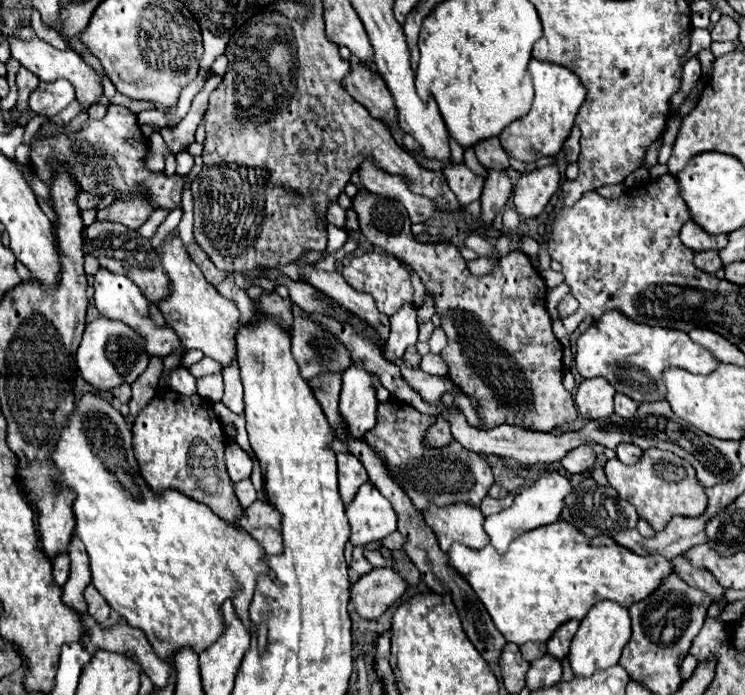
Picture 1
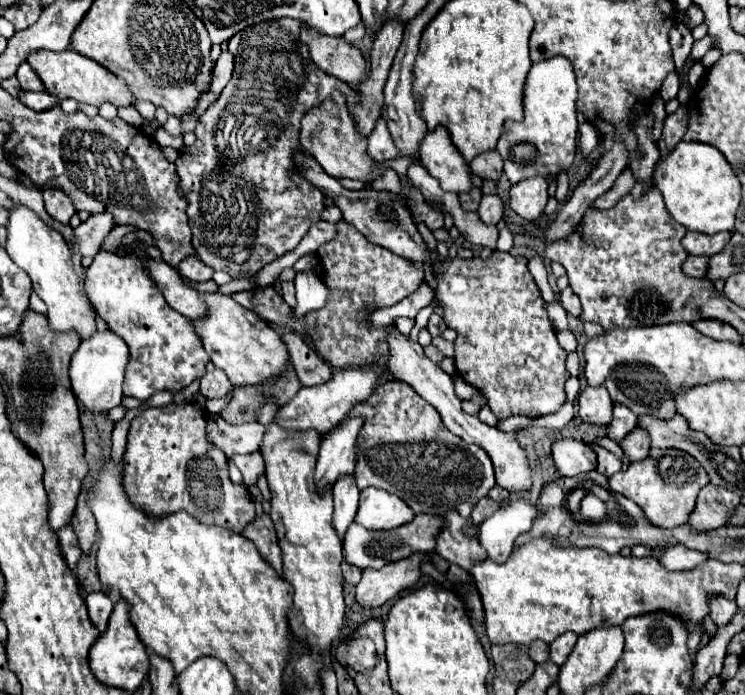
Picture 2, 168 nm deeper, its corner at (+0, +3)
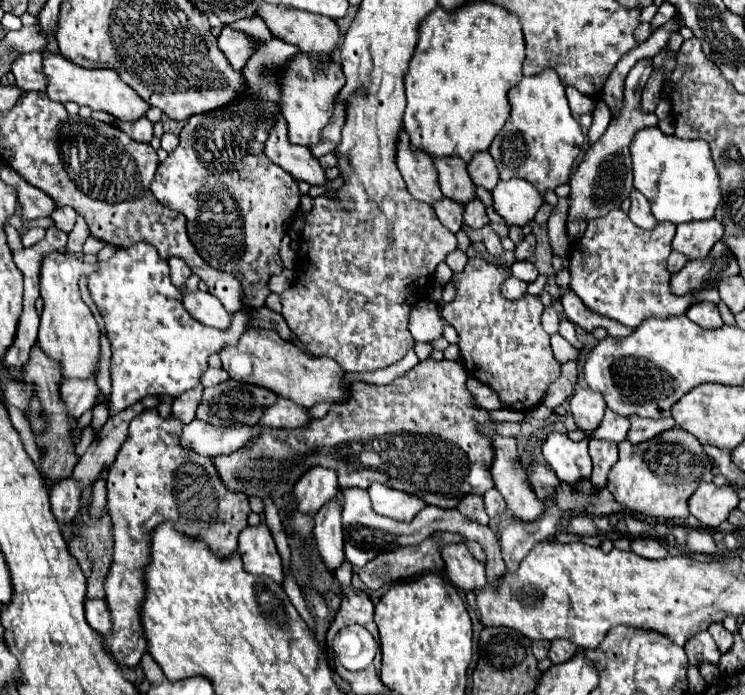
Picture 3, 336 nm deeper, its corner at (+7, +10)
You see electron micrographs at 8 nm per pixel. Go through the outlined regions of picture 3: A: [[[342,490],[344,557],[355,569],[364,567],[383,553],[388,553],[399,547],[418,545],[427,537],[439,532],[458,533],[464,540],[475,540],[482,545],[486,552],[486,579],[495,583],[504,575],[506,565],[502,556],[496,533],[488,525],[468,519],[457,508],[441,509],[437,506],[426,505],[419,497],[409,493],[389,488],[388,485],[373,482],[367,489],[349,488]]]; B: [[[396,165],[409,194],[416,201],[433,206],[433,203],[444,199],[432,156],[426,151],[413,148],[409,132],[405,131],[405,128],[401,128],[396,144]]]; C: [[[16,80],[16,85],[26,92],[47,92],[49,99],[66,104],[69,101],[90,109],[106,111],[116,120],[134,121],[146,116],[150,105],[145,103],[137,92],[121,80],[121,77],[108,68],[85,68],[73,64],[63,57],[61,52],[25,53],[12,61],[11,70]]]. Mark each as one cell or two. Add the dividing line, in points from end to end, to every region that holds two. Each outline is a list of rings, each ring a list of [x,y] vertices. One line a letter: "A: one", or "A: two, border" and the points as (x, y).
A: two, border (366, 489), (371, 507), (376, 512), (397, 520), (411, 519), (426, 505)
B: one
C: two, border (43, 54), (41, 68), (46, 81), (46, 91)

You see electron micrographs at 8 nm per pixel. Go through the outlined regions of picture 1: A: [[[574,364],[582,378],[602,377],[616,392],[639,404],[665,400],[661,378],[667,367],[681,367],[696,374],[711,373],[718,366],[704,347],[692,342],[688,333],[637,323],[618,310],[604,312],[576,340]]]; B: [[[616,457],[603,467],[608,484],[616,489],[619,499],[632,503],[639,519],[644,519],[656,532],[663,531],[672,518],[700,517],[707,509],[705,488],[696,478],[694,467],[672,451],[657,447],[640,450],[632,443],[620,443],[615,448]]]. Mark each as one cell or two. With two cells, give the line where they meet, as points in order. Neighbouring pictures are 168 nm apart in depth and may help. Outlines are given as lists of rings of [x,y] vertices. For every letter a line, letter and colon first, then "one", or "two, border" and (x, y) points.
A: one
B: two, border (643, 450), (636, 461), (631, 464), (625, 464), (616, 458)

